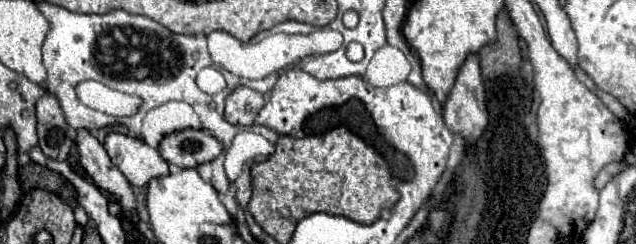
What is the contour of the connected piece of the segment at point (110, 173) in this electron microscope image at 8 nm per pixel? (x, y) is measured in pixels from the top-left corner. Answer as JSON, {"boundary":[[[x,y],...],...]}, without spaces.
{"boundary":[[[85,128],[77,130],[77,154],[79,154],[79,164],[87,170],[87,174],[93,178],[93,182],[103,188],[105,192],[113,194],[119,198],[121,206],[127,210],[129,218],[137,222],[137,212],[135,212],[135,196],[131,192],[131,184],[127,178],[115,168],[115,164],[109,160],[103,144]]]}

